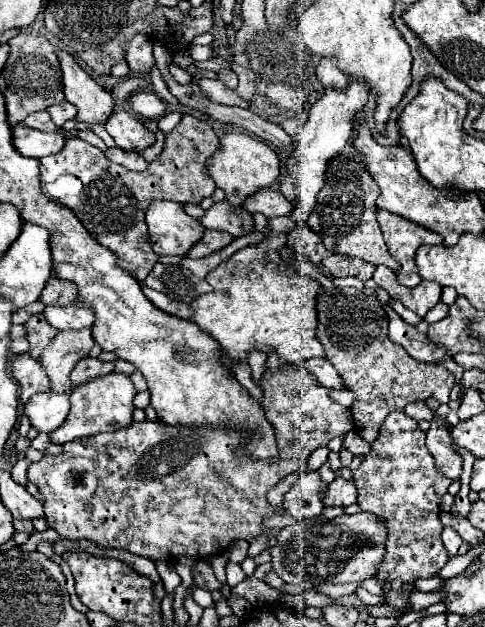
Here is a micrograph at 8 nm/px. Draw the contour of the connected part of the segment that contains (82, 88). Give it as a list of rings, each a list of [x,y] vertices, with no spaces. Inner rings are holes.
[[[58,50],[60,66],[64,74],[66,100],[78,108],[78,122],[106,124],[114,112],[114,98],[102,86],[98,86],[74,60],[74,56]]]

